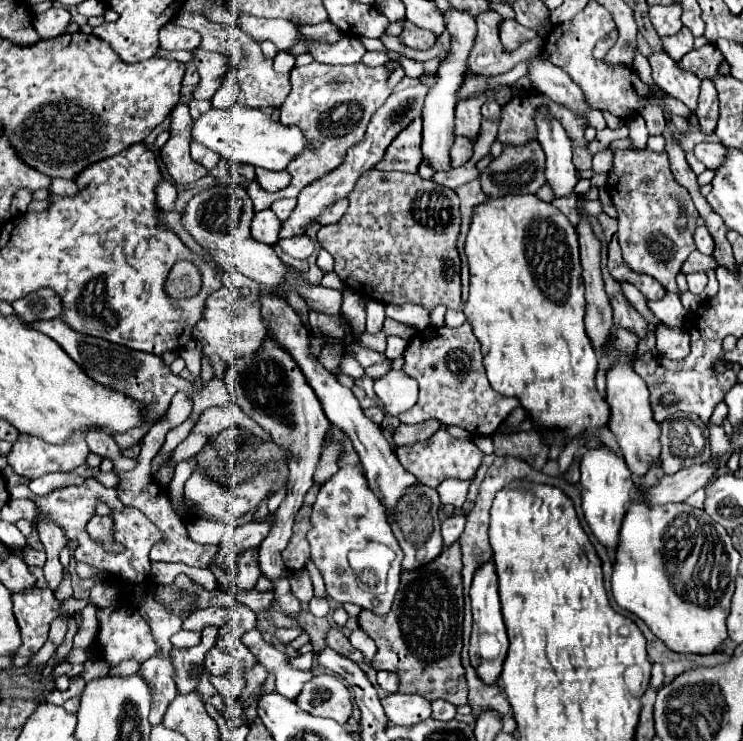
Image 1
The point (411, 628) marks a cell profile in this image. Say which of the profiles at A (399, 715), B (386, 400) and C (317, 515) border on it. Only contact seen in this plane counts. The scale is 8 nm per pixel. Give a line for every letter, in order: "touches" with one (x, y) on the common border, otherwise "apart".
A: touches (416, 694)
B: apart
C: touches (393, 599)

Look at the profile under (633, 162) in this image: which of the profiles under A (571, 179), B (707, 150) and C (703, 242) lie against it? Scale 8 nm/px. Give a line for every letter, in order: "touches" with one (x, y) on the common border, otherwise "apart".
A: apart
B: apart
C: touches (693, 239)

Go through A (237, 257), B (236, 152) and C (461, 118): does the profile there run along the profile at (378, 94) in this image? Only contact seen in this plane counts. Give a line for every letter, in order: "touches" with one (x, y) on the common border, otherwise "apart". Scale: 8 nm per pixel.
A: touches (250, 200)
B: touches (304, 138)
C: apart

